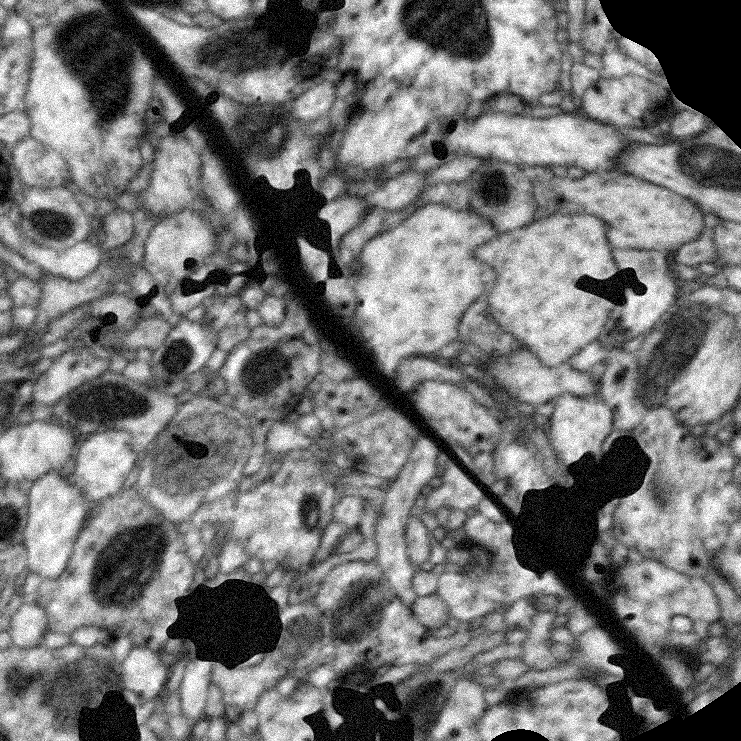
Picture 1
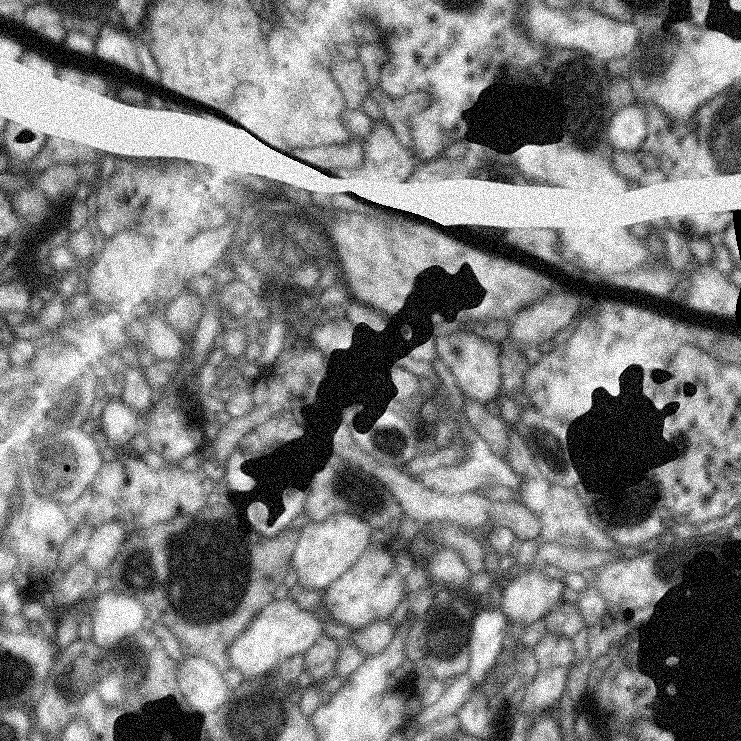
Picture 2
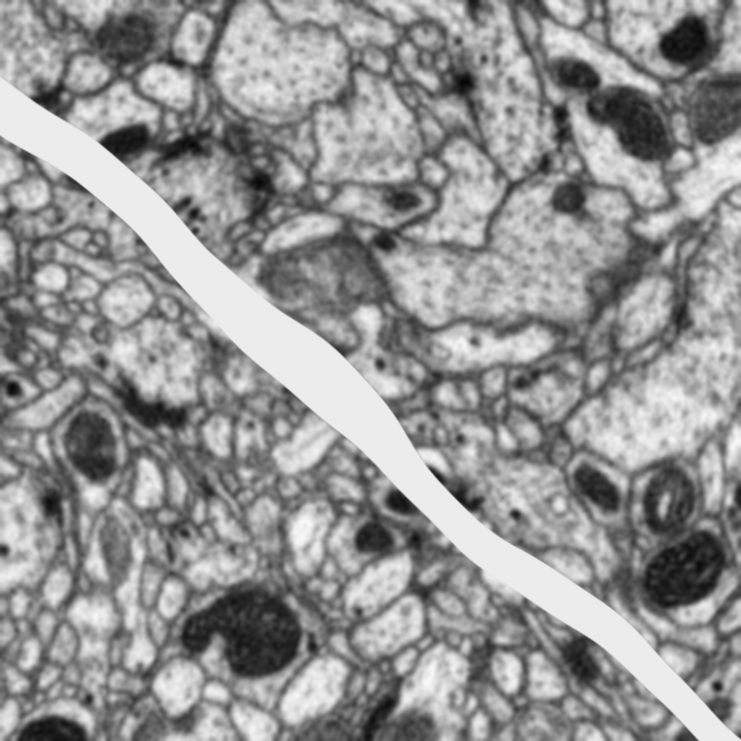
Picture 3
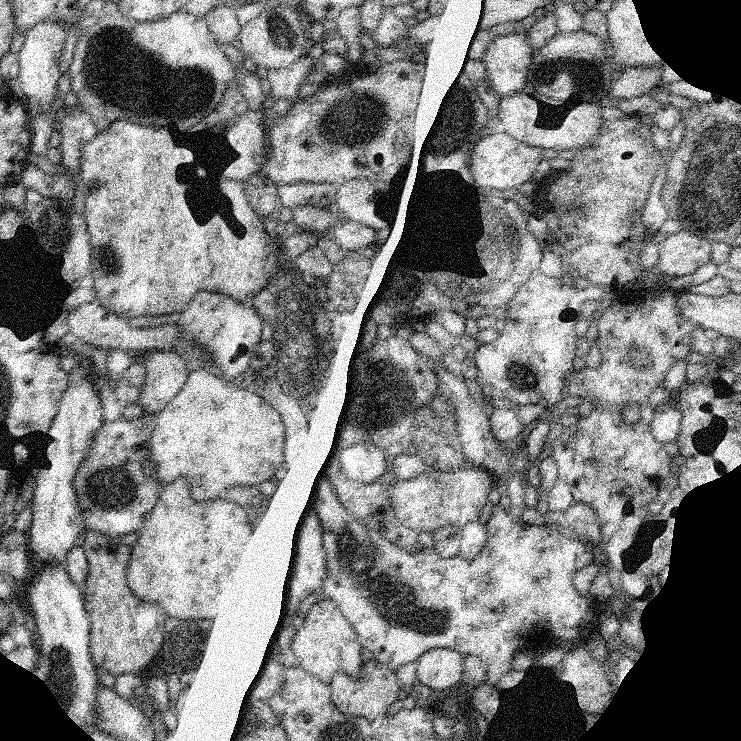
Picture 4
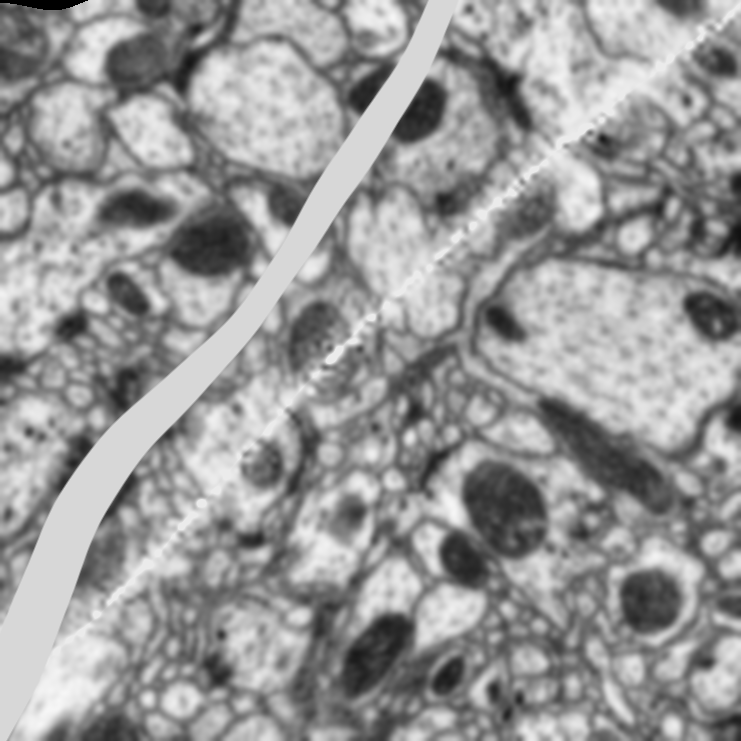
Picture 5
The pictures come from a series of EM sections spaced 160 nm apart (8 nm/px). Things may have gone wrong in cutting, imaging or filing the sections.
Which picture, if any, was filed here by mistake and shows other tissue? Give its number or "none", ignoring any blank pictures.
none

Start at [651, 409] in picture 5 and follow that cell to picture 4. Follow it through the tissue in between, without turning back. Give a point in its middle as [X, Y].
[164, 226]

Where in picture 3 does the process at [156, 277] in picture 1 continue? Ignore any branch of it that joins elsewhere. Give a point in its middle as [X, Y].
[553, 387]

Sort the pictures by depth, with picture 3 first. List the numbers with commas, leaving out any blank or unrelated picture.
3, 2, 1, 4, 5

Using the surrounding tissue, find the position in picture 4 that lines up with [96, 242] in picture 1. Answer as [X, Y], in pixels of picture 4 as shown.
[288, 85]

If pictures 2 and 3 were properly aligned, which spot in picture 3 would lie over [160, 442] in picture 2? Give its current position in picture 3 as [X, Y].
[206, 511]

